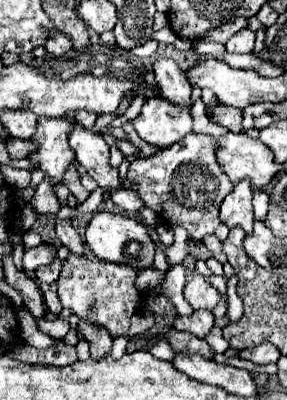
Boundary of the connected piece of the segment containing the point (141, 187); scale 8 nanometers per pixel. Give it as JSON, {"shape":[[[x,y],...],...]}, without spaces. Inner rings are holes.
{"shape":[[[188,133],[182,143],[160,149],[146,159],[134,159],[128,169],[128,179],[136,183],[136,193],[154,209],[166,223],[180,223],[192,239],[204,239],[220,227],[218,209],[224,197],[232,191],[232,181],[224,173],[216,157],[218,141],[212,135]]]}

